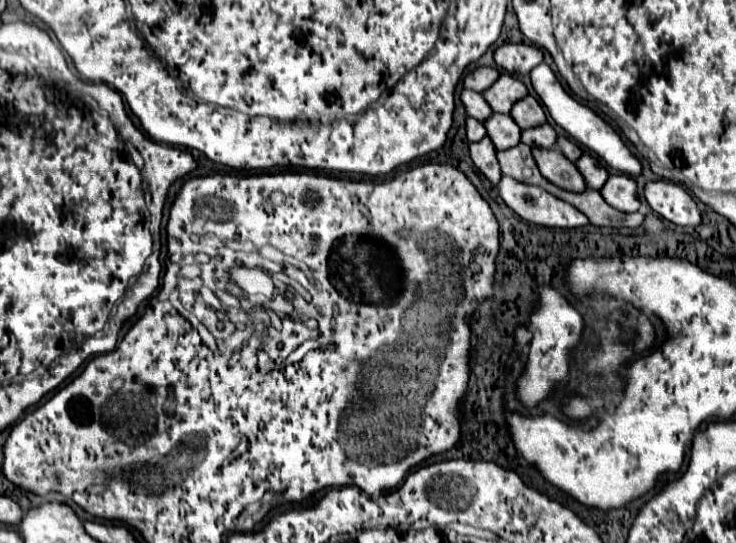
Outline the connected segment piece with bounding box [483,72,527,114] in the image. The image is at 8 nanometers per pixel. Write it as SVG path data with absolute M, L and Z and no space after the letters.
M501 72L499 80L489 90L485 90L483 96L489 102L489 106L493 108L493 112L509 114L513 104L527 96L527 88L525 88L525 84L521 80Z

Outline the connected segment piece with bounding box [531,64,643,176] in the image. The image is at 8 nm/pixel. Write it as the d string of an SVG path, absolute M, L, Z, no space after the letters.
M541 64L537 68L531 70L531 84L535 88L535 92L539 94L539 98L543 100L543 104L547 106L551 118L571 136L575 138L579 144L583 144L587 150L593 150L601 160L605 160L613 170L625 172L629 176L639 176L643 172L641 160L623 144L621 136L617 134L617 130L607 124L597 112L593 112L589 106L581 104L579 100L575 100L559 82L559 78L553 74L553 70L547 64Z

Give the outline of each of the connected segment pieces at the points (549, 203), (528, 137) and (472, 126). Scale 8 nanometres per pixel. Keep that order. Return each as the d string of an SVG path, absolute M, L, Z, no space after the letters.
M503 176L499 194L505 204L527 222L549 228L579 228L589 224L589 218L585 218L585 214L581 214L575 206L555 198L539 186L529 186Z
M545 124L545 126L537 126L533 130L523 130L521 132L521 142L525 142L527 146L537 146L537 148L555 148L557 144L557 132Z
M467 116L467 140L469 140L469 142L479 142L479 140L483 140L485 136L487 136L485 126L483 126L479 120Z

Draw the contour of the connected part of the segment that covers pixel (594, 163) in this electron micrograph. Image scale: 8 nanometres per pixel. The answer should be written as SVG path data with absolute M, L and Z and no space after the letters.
M583 154L579 160L577 160L577 168L579 172L583 174L585 182L589 188L595 188L595 190L601 190L605 186L605 182L609 180L609 172L607 168L601 166L601 162L597 158L593 158L591 154Z

